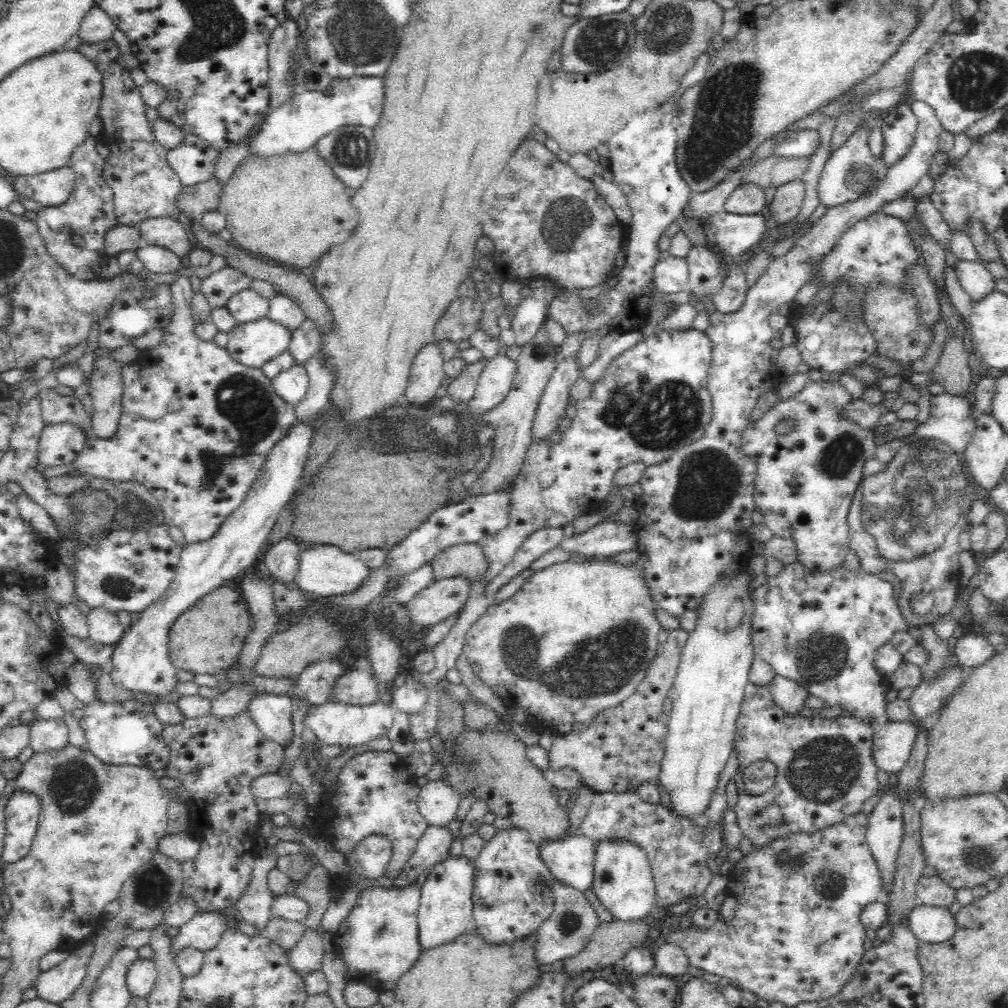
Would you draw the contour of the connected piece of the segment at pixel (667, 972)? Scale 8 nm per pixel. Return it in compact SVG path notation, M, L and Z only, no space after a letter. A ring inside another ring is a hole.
M662 944L655 950L653 957L654 966L660 970L660 974L666 977L674 977L684 980L689 977L690 959L686 951L675 944Z

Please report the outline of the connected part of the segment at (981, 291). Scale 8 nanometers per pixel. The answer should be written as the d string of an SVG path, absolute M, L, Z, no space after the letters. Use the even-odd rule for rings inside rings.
M964 257L955 258L955 272L963 289L969 294L972 301L984 298L995 290L993 276L982 265L980 260L966 260Z

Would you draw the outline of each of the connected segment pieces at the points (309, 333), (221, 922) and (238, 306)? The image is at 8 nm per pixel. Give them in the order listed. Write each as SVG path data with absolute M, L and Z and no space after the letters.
M306 319L291 334L287 351L294 359L294 365L304 366L310 360L319 358L319 342L321 333L313 320Z
M220 911L197 912L186 924L179 927L177 934L171 938L169 950L173 954L188 947L200 951L210 950L218 944L226 927L226 920Z
M250 288L231 296L227 307L238 323L252 322L267 316L269 299Z

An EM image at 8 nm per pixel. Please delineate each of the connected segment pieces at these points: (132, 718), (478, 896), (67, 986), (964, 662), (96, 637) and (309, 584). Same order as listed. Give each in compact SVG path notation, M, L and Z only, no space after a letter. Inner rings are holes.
M137 697L113 704L96 700L83 710L79 724L85 734L84 748L104 764L142 766L153 771L168 764L170 749L163 739L163 724L155 718L151 698Z
M513 826L508 830L498 830L496 836L484 844L474 863L477 874L474 877L472 891L474 922L471 930L479 934L486 944L498 946L498 944L516 942L524 936L533 935L541 924L550 918L555 904L554 891L552 891L555 879L541 861L538 843L532 841L524 829Z
M84 938L86 939L84 946L72 951L72 954L59 964L40 973L34 984L38 997L57 1004L68 998L76 987L80 986L85 975L87 960L90 960L94 950L90 939Z
M968 633L954 647L954 656L960 667L978 668L996 656L1000 648L992 645L984 636Z
M100 608L91 610L87 624L89 638L100 644L116 645L127 630L116 613Z
M306 544L300 549L298 572L294 576L296 584L303 592L312 593L317 597L332 597L356 590L364 578L368 578L369 567L364 561L353 556L353 553L338 548L332 544Z

